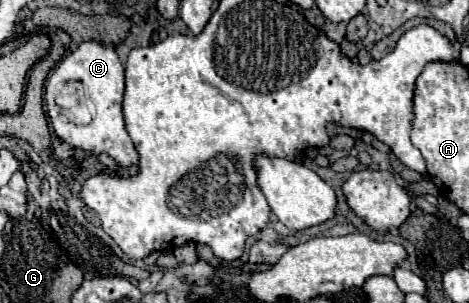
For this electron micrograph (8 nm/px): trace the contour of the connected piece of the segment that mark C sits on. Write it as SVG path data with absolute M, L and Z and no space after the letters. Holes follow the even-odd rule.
M82 42L70 56L66 56L48 76L46 82L46 112L50 116L52 128L58 138L66 140L74 148L90 150L92 154L106 152L120 166L132 166L138 162L136 148L124 128L122 114L122 94L124 94L124 66L114 50L114 46L102 46L100 42ZM70 78L78 78L82 86L86 86L86 94L90 94L90 102L94 102L94 122L86 122L86 126L74 126L74 122L66 122L62 114L58 114L58 106L54 106L54 90L62 82L70 82Z

